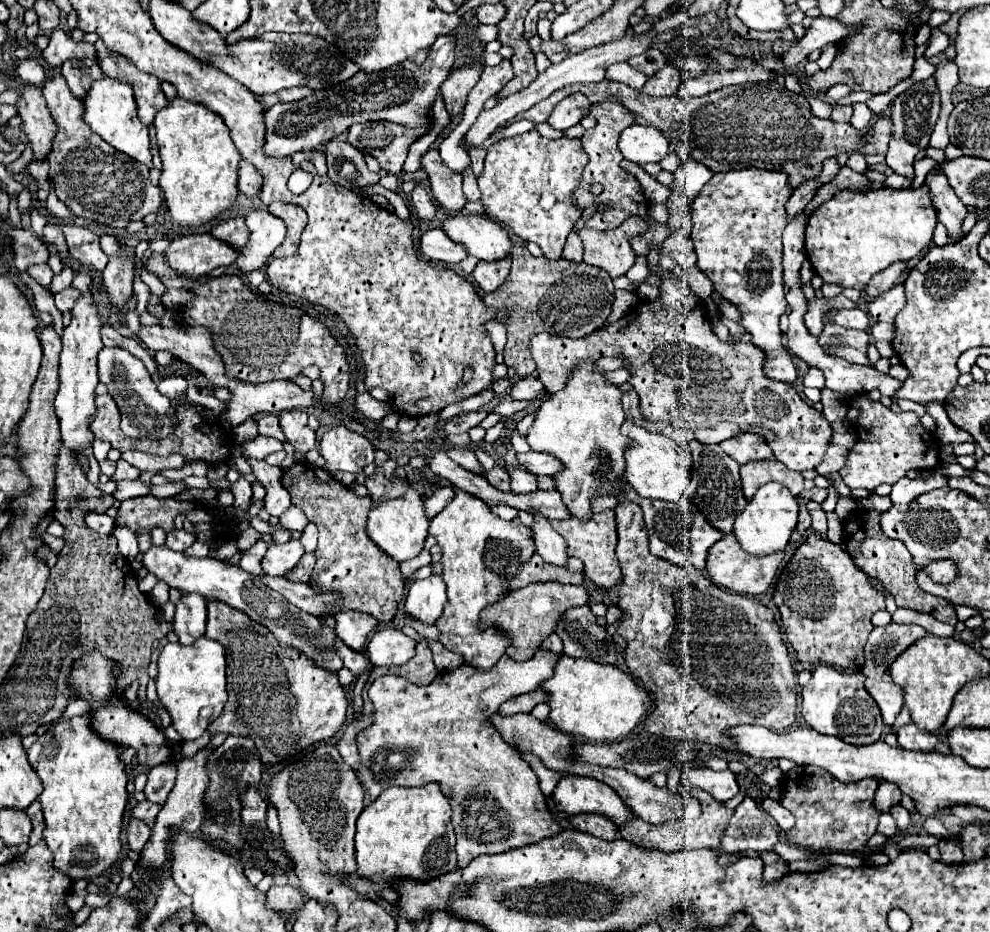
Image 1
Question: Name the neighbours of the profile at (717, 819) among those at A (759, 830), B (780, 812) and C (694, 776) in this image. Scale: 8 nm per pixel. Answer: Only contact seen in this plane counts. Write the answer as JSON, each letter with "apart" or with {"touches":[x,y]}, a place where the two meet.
{"A":{"touches":[725,828]},"B":"apart","C":{"touches":[717,800]}}

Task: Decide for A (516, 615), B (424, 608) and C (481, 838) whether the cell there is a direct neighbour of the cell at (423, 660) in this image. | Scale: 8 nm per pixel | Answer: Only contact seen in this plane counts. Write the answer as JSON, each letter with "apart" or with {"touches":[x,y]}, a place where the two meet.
{"A":"apart","B":"apart","C":{"touches":[413,682]}}

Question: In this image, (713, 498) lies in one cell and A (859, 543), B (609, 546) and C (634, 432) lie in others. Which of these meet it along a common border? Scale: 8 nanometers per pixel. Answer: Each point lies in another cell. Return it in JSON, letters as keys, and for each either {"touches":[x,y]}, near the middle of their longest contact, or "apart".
{"A":"apart","B":"apart","C":{"touches":[690,472]}}

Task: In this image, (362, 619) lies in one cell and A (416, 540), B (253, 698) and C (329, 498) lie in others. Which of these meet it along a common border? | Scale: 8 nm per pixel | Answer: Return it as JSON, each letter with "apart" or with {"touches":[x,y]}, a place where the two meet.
{"A":"apart","B":"apart","C":{"touches":[361,611]}}

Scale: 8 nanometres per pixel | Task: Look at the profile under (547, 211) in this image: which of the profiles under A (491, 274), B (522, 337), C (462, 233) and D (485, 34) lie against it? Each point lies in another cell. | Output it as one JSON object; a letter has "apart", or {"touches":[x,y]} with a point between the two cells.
{"A":"apart","B":{"touches":[552,259]},"C":{"touches":[498,223]},"D":"apart"}

